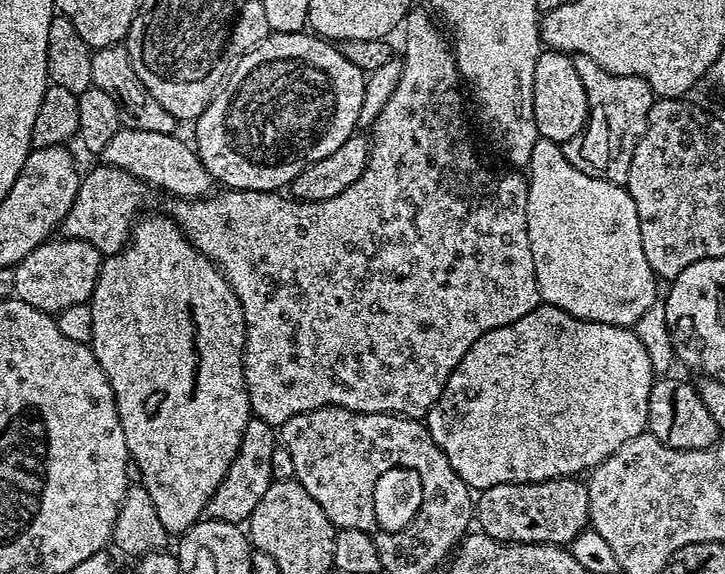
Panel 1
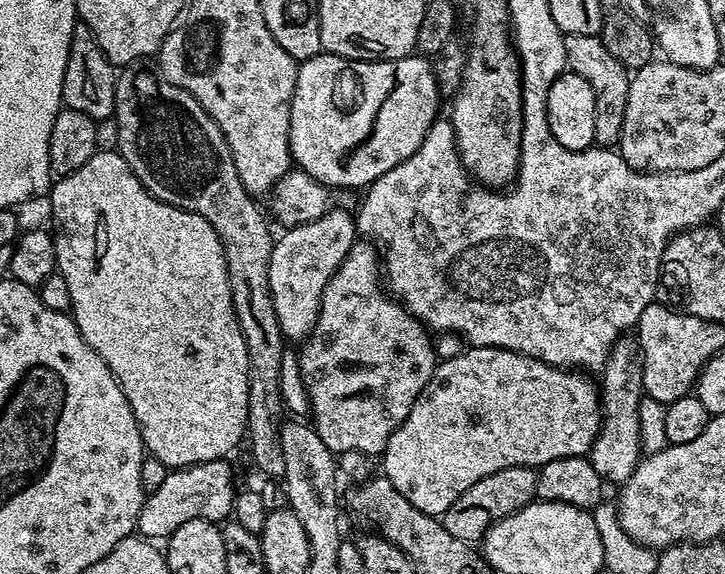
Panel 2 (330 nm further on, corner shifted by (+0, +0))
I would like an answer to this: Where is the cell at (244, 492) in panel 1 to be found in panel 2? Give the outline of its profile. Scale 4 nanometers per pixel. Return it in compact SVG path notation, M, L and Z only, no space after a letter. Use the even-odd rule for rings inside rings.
M227 459L211 460L189 468L169 470L162 486L147 493L140 517L136 519L139 535L145 538L167 538L182 526L182 522L210 520L224 522L232 516L232 503L236 501L238 485L232 477L232 468Z

